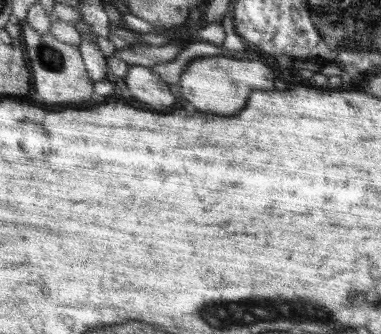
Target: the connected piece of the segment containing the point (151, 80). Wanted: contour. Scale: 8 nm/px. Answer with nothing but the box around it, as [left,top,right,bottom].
[124,66,174,111]

